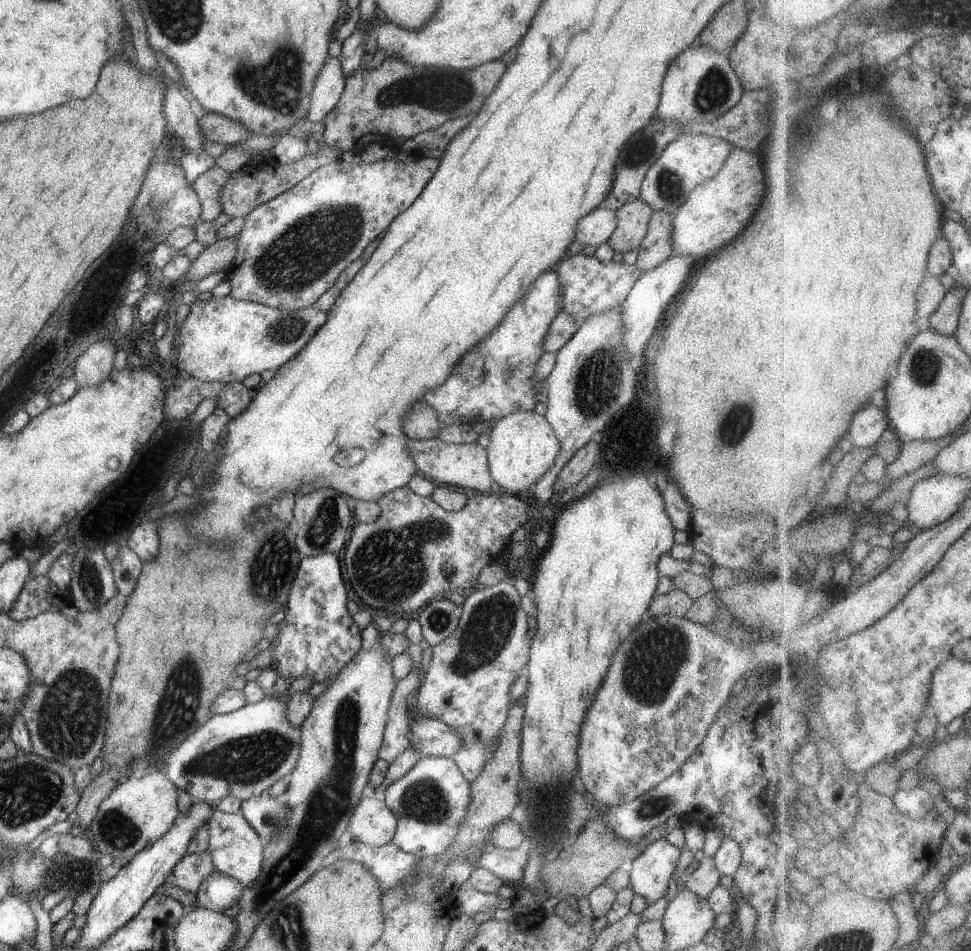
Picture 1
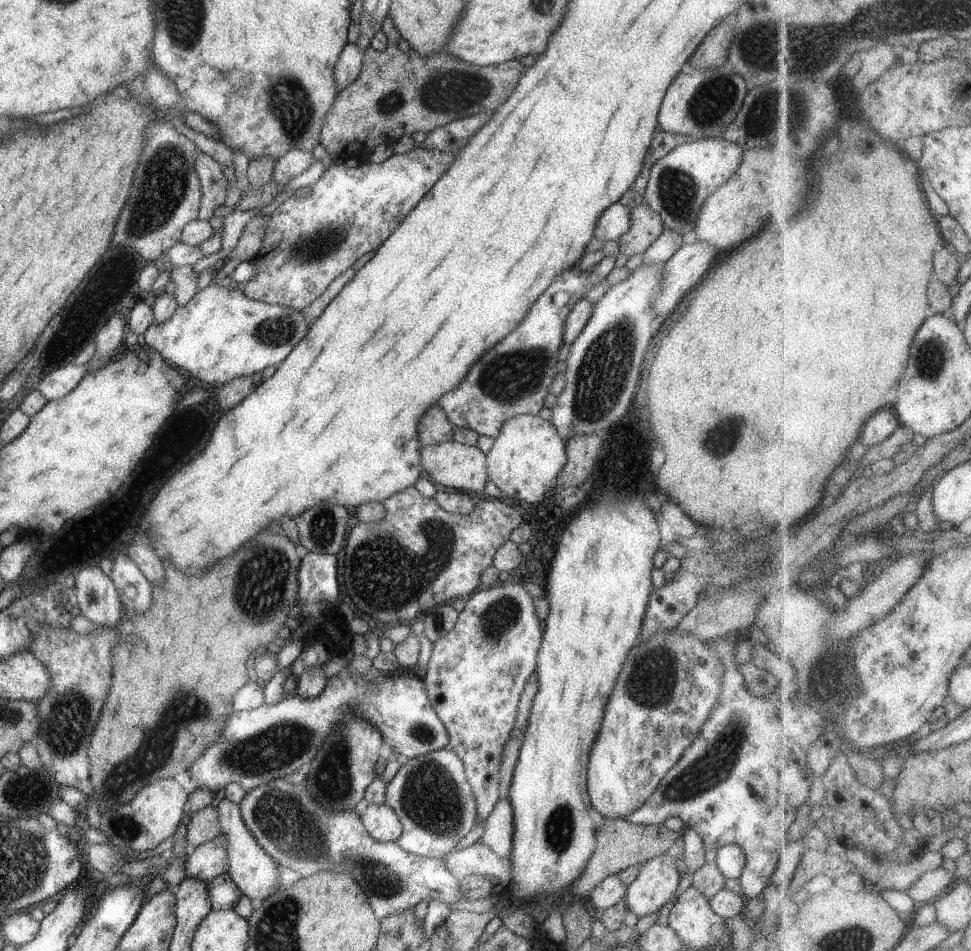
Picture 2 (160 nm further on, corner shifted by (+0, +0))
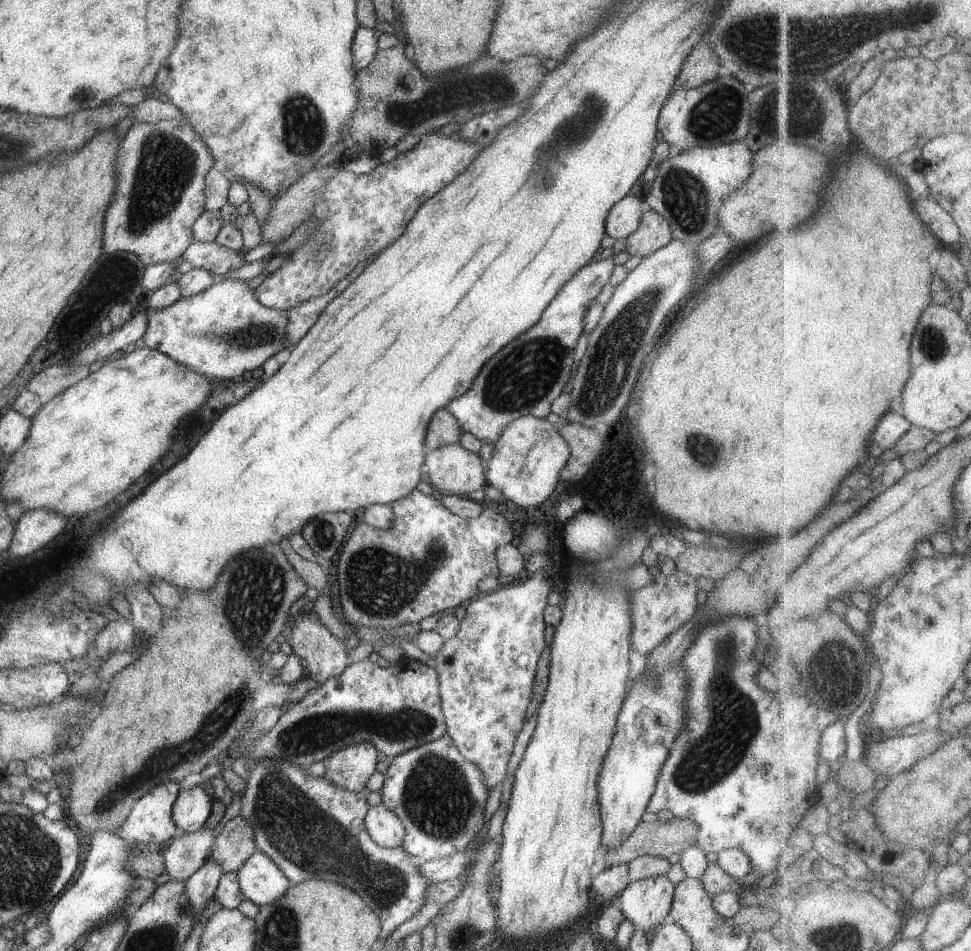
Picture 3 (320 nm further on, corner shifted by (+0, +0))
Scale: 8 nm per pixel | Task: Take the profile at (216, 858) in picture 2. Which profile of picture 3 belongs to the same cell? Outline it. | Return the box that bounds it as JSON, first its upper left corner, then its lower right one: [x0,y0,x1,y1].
[210,816,257,873]

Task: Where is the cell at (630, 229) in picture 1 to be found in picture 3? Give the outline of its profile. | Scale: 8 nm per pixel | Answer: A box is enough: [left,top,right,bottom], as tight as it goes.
[625,208,672,259]

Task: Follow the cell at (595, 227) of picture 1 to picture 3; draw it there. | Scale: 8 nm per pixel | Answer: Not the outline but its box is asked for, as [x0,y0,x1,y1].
[606,195,646,239]

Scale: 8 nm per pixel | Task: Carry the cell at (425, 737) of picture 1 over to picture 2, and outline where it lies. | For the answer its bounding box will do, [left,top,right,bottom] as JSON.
[188,667,450,796]

